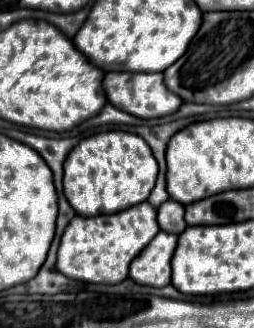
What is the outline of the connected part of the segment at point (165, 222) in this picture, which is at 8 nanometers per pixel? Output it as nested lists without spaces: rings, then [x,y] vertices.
[[[168,199],[166,203],[162,203],[158,207],[158,223],[160,229],[166,233],[174,233],[180,235],[186,229],[186,221],[184,221],[184,205],[176,203],[172,199]]]

